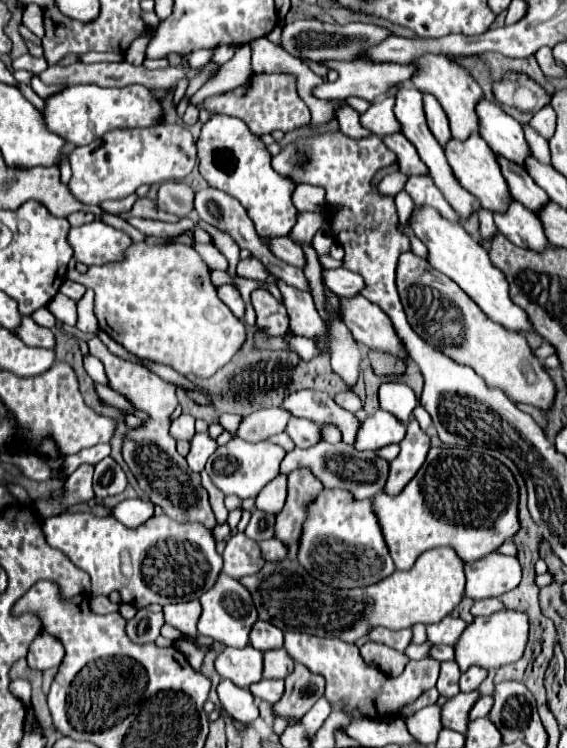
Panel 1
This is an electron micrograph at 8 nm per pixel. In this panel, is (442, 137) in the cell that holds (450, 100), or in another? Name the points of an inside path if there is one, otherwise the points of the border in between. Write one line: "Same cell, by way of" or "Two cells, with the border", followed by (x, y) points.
Two cells, with the border (422, 92), (434, 95), (439, 100), (441, 107), (443, 107), (445, 113), (447, 114), (450, 123), (451, 135), (453, 137)

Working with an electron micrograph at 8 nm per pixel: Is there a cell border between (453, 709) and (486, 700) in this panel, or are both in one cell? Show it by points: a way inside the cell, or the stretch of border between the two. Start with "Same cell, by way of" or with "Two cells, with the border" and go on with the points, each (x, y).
Two cells, with the border (470, 720), (468, 718), (469, 711), (471, 711), (471, 707), (479, 700), (480, 695)

